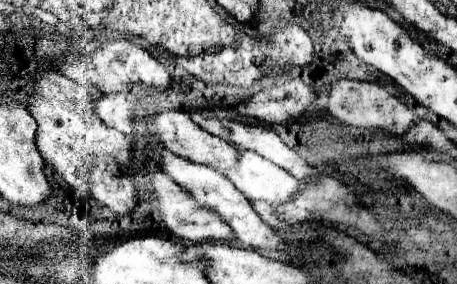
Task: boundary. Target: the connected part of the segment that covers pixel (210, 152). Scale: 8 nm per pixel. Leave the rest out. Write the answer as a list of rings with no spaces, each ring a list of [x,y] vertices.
[[[164,110],[164,112],[160,112],[160,114],[156,114],[156,116],[152,118],[152,124],[154,124],[156,130],[158,130],[160,142],[162,142],[166,148],[170,148],[174,154],[180,154],[180,156],[190,158],[190,160],[200,162],[200,164],[208,164],[208,166],[218,168],[218,170],[228,168],[228,166],[232,164],[232,160],[234,160],[234,148],[232,148],[232,146],[228,146],[226,142],[222,142],[222,138],[218,138],[218,136],[202,130],[202,128],[200,128],[196,122],[192,122],[190,116],[184,114],[184,112]]]

